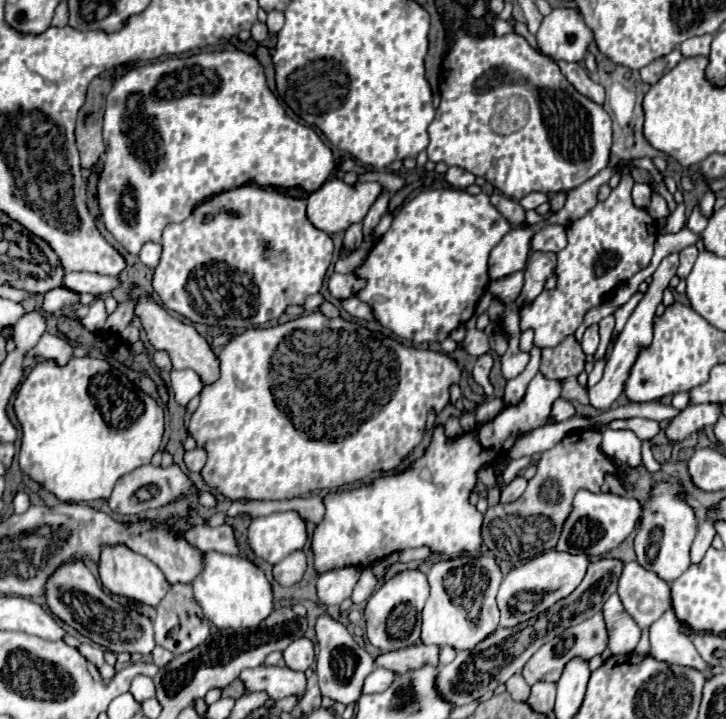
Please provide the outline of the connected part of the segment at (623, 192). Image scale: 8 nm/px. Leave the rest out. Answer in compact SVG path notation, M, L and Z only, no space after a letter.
M622 172L620 184L610 192L610 196L566 228L568 244L558 252L556 288L544 290L532 304L520 310L520 328L534 330L534 342L538 348L554 348L566 336L574 334L590 308L600 306L600 300L612 294L620 282L630 280L640 272L640 268L650 264L656 222L646 210L632 204L632 186L634 180L630 172Z

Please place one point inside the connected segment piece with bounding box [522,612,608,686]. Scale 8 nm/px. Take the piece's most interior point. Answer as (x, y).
(589, 638)

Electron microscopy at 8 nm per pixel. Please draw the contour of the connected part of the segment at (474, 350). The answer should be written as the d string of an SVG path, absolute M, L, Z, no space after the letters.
M472 316L468 322L466 322L466 336L464 336L464 342L462 342L464 350L472 356L482 356L490 350L490 342L488 342L488 336L476 328L476 316Z

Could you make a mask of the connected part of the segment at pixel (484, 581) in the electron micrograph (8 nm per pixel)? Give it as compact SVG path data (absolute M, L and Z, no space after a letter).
M458 556L436 562L428 572L430 596L422 610L422 644L452 646L454 650L472 650L484 636L490 636L498 624L496 592L502 572L492 556Z

